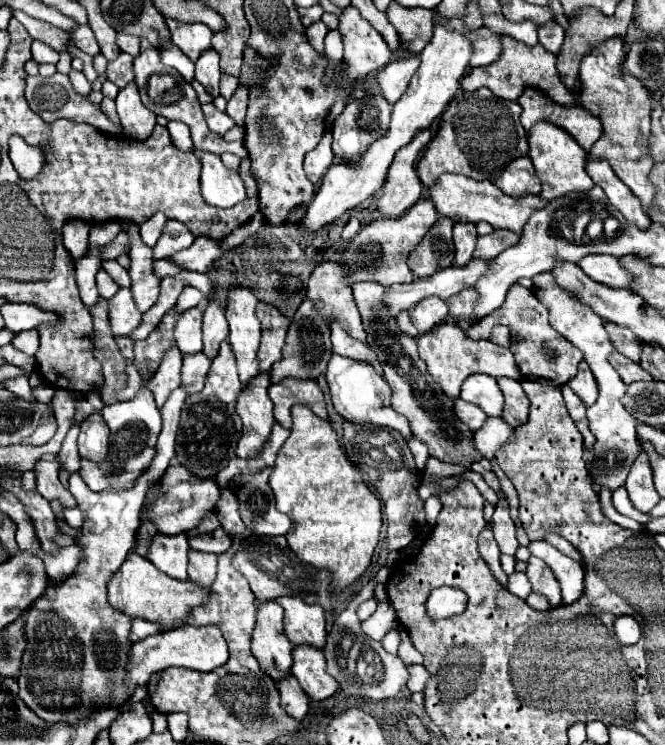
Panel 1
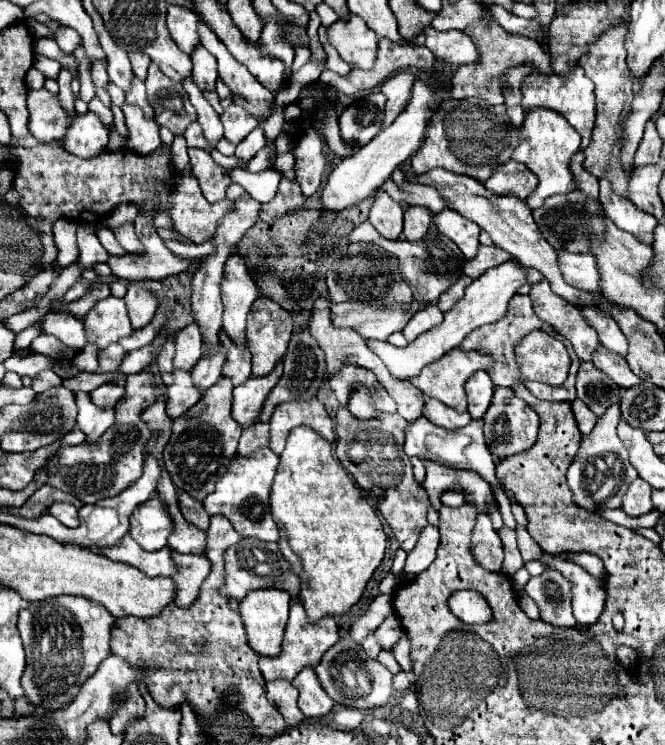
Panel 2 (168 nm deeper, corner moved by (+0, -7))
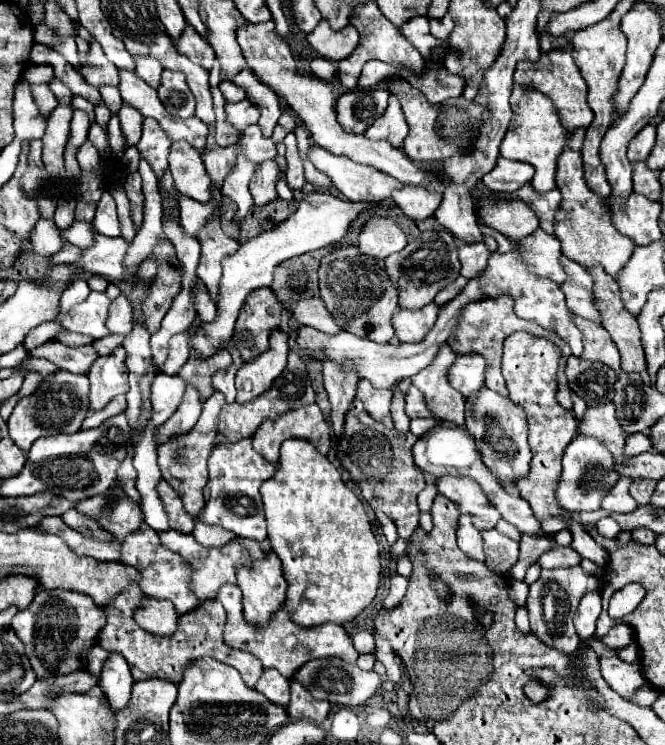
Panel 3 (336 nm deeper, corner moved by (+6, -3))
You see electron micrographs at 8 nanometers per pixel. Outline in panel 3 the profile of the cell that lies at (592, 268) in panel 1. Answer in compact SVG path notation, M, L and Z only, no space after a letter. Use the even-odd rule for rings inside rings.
M536 230L536 234L524 238L516 250L536 276L552 278L556 284L562 284L568 278L564 266L560 264L560 242L554 236L544 234L544 230Z

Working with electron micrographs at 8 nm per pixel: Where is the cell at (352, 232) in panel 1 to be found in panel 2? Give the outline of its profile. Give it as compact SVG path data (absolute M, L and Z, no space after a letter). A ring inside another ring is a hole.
M370 222L360 224L358 228L352 230L350 234L350 242L372 242L382 246L384 250L388 250L390 254L396 256L398 260L398 268L402 278L408 282L408 286L412 288L412 296L416 302L436 302L438 296L448 290L460 276L462 276L462 264L464 264L464 254L460 252L460 248L446 238L444 234L440 234L438 230L430 230L424 238L420 238L418 242L408 242L408 240L398 240L398 242L390 242L386 238L382 238L380 234L376 234L376 230L370 226Z

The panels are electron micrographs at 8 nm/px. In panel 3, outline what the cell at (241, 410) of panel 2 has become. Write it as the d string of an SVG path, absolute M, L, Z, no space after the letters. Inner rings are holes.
M274 330L270 336L270 348L252 362L246 362L236 372L236 402L248 404L260 394L264 394L284 370L286 356L288 356L288 334Z

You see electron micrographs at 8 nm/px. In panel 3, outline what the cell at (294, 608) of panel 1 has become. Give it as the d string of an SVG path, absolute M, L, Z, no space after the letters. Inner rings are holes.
M226 584L226 586L220 588L216 598L222 602L222 606L226 610L226 616L228 616L226 628L224 628L224 642L228 646L232 646L232 648L238 648L242 652L254 654L264 664L264 668L276 668L284 678L292 678L298 668L302 668L308 660L314 660L314 658L340 656L346 662L356 662L356 658L358 658L358 652L354 650L350 636L338 624L328 622L324 626L314 626L314 628L296 626L292 622L288 610L280 608L274 614L272 622L264 630L252 632L252 636L250 636L250 626L242 618L242 594L240 594L240 588L232 586L232 584Z

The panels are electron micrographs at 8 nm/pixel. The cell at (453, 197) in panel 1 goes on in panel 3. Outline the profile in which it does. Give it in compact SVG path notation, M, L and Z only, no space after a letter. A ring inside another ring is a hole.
M312 146L308 152L308 158L352 202L388 200L392 190L398 190L400 186L404 186L392 176L372 166L356 164L350 158L334 156L320 146Z

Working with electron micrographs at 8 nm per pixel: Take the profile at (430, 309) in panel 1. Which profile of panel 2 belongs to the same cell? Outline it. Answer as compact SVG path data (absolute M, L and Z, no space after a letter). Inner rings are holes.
M430 304L430 306L418 310L418 312L410 318L410 322L404 326L402 334L406 336L408 342L412 342L412 340L416 340L422 332L438 326L440 322L442 322L442 312L438 310L436 304Z

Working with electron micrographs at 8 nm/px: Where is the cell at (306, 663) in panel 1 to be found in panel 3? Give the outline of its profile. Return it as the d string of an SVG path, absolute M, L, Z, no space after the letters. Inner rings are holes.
M298 680L290 682L292 688L292 698L288 704L288 716L294 720L312 720L316 724L320 724L328 712L330 712L330 702L320 702L316 698L312 698L312 694L308 694L308 690L304 688L304 684L300 684Z

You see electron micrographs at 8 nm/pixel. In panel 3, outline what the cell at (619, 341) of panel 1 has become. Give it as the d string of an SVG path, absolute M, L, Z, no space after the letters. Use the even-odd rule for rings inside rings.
M562 256L562 264L564 264L564 270L568 272L568 280L560 286L566 296L566 306L576 316L602 326L602 314L596 306L596 298L594 298L594 290L592 290L594 280L592 280L590 272L564 256Z

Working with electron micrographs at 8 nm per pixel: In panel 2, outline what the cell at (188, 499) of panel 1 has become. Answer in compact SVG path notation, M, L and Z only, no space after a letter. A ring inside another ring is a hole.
M158 496L146 500L130 516L130 536L146 550L160 550L166 546L172 528L172 518Z

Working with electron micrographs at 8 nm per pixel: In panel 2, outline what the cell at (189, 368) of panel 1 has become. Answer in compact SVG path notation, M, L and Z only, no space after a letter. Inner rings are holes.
M174 370L174 382L166 388L166 398L166 412L170 418L182 416L200 400L198 390L194 390L190 382L190 372Z

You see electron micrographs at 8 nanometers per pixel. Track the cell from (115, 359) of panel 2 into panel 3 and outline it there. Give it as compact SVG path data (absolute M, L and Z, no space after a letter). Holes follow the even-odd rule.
M46 342L30 352L34 358L46 358L54 362L58 368L68 370L72 374L86 374L90 364L98 358L96 350L92 344L82 346L82 348L68 348L58 342Z

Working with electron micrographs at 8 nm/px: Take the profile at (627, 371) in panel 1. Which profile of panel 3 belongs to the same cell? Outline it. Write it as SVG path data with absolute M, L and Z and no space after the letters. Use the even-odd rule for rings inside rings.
M574 316L574 320L576 320L576 326L582 332L582 342L584 342L582 358L602 362L602 364L610 366L612 370L616 370L616 374L620 374L622 372L622 368L620 368L620 352L618 352L616 344L612 342L610 334L602 326L598 326L594 322L588 322L584 318Z

